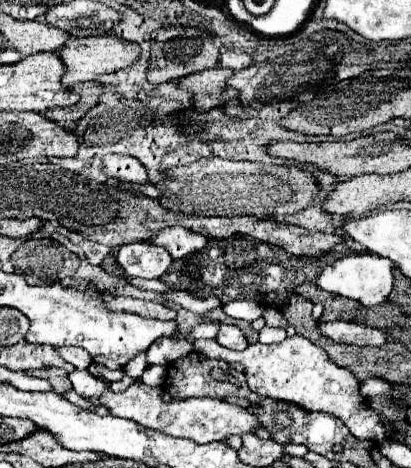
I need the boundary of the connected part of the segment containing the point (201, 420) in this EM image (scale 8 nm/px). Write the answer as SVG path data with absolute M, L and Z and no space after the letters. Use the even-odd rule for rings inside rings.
M135 381L129 389L121 393L113 393L111 389L103 391L101 399L89 399L93 405L103 405L109 409L111 415L131 419L143 427L173 435L173 437L183 437L191 439L199 445L211 443L211 441L227 441L231 435L243 435L243 433L255 433L263 425L259 419L249 413L247 409L239 405L231 405L227 401L219 399L179 399L179 405L163 403L161 401L161 387L147 387L141 381Z

